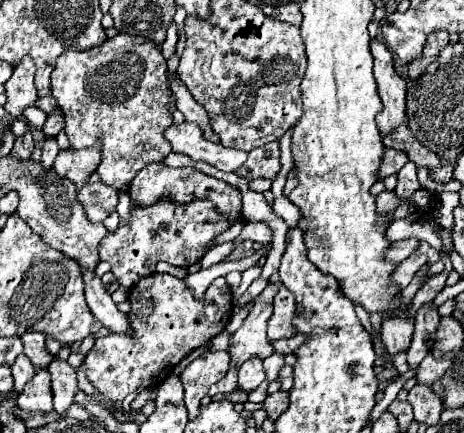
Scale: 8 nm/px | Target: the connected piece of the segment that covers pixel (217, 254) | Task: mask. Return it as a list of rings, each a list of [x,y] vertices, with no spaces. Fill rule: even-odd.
[[[231,241],[213,247],[200,261],[201,268],[205,269],[214,264],[225,261],[233,250],[234,246]]]

